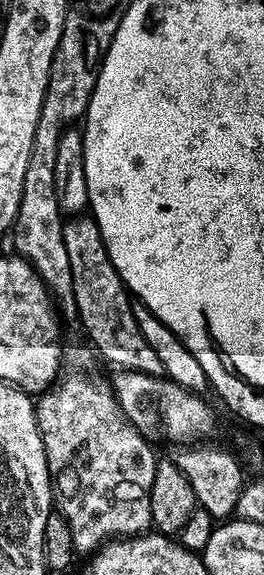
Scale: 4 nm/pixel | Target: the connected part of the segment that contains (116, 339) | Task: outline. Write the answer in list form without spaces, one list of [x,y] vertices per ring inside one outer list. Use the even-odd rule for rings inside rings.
[[[81,213],[69,218],[64,225],[64,240],[66,254],[70,256],[70,273],[74,273],[74,301],[78,323],[84,326],[97,353],[106,362],[113,363],[113,368],[163,376],[162,361],[158,361],[154,349],[146,345],[146,337],[142,337],[142,329],[138,329],[138,321],[134,321],[130,292],[114,269],[102,241],[100,227],[91,214]]]

